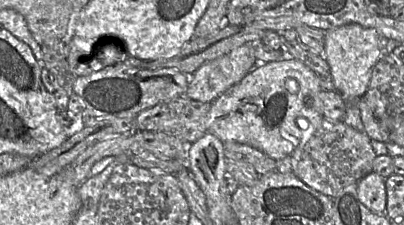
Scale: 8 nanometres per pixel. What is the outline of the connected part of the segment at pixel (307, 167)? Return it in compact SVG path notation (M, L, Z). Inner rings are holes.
M323 119L319 129L290 155L292 172L307 186L335 198L350 184L372 172L373 161L377 157L372 140L365 132L348 126L344 121Z

